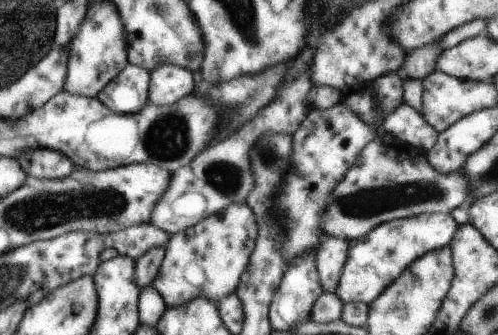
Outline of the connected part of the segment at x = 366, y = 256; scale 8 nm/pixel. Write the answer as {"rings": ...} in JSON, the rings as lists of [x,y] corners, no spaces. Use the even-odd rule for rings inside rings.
{"rings":[[[451,213],[420,214],[377,225],[364,237],[349,241],[347,260],[335,292],[344,304],[362,302],[369,306],[419,257],[433,249],[449,246],[458,226]]]}

